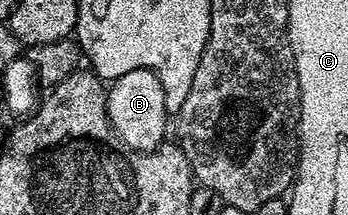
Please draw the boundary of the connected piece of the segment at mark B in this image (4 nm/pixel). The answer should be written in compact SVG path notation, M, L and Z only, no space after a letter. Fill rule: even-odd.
M134 70L114 79L107 90L107 119L115 135L131 150L158 150L164 145L169 121L159 77L151 70Z

